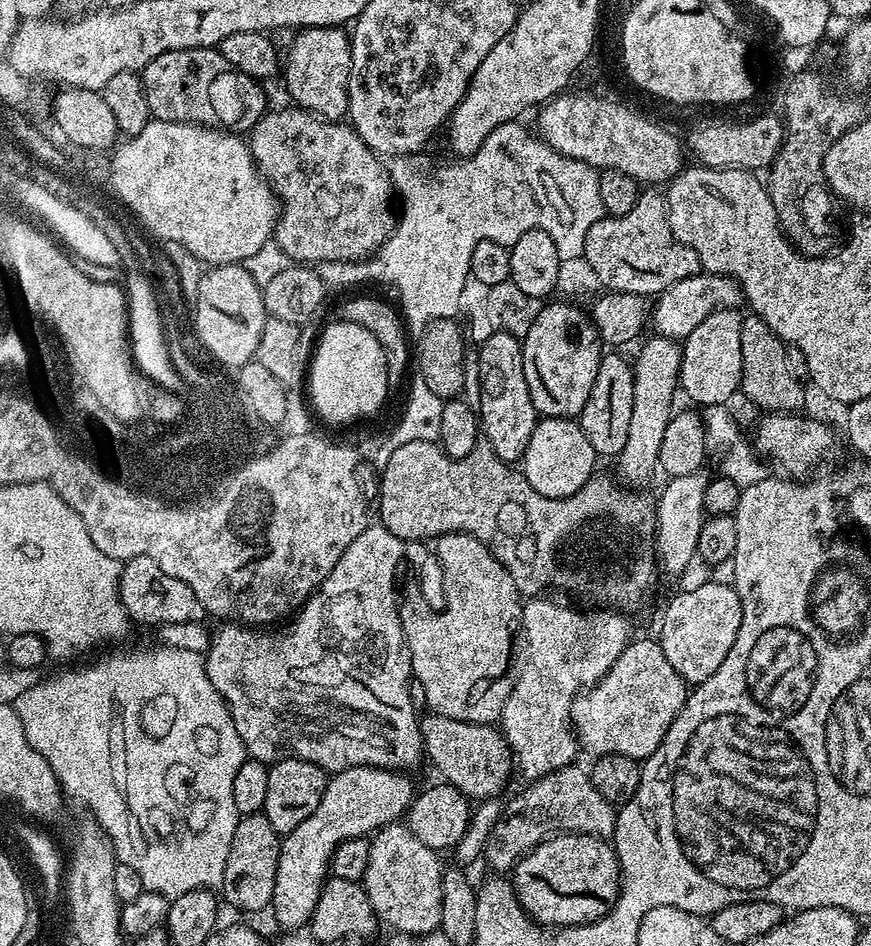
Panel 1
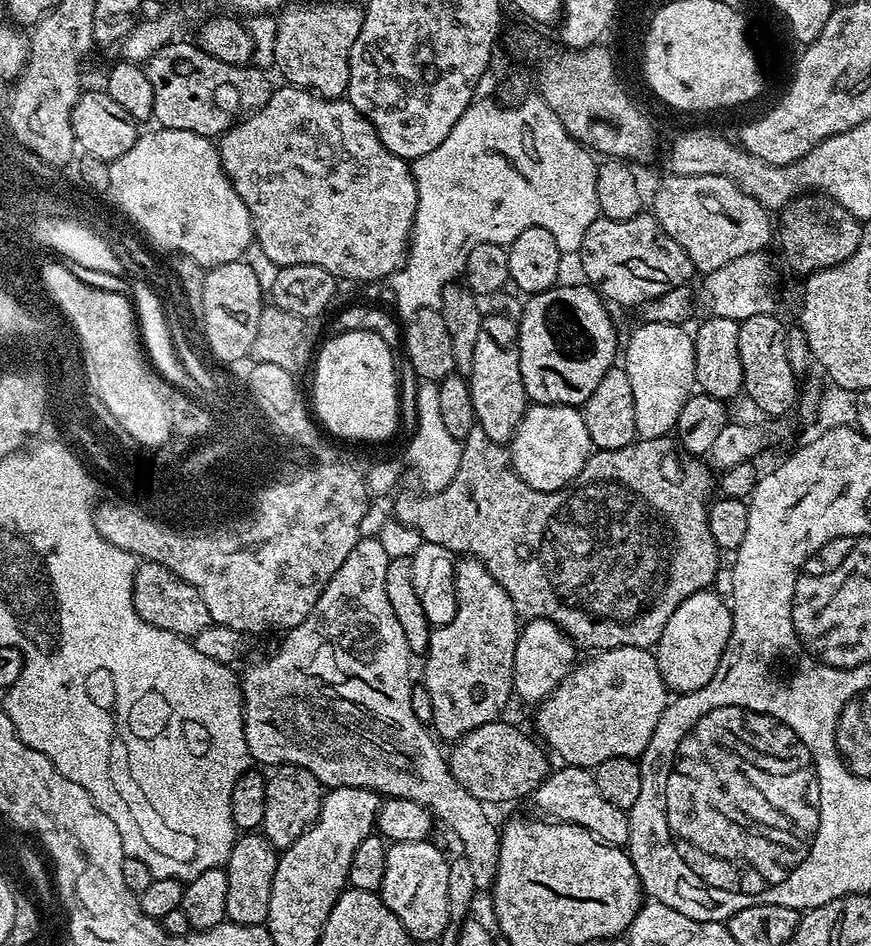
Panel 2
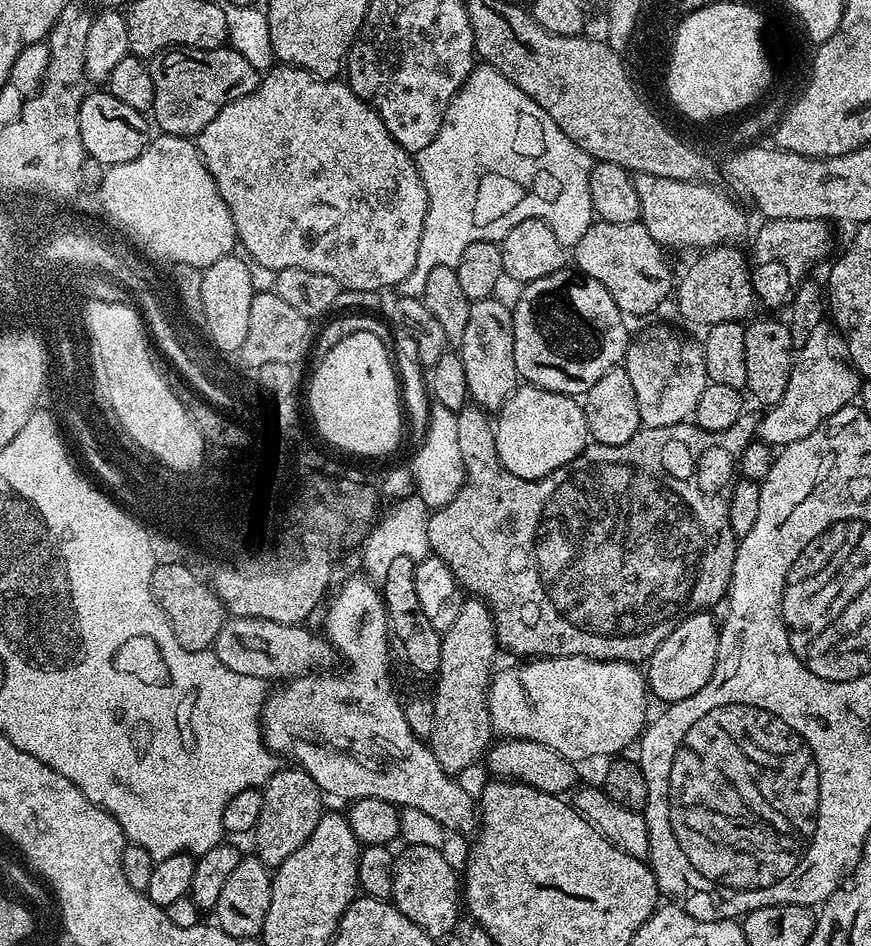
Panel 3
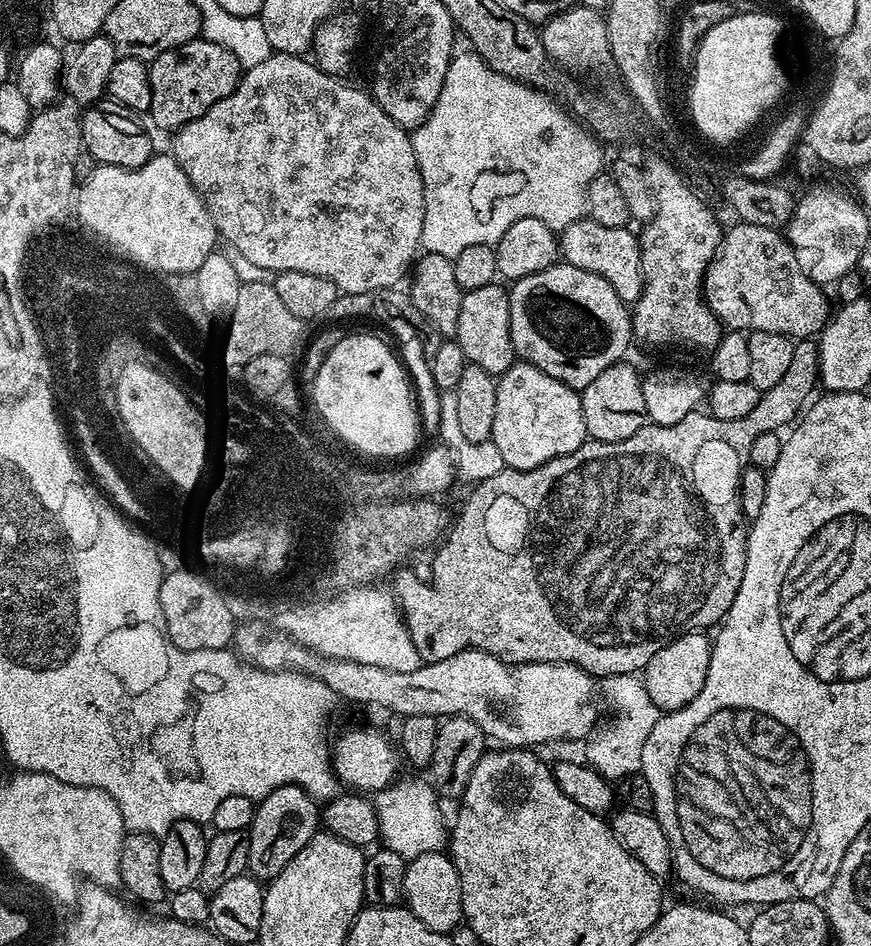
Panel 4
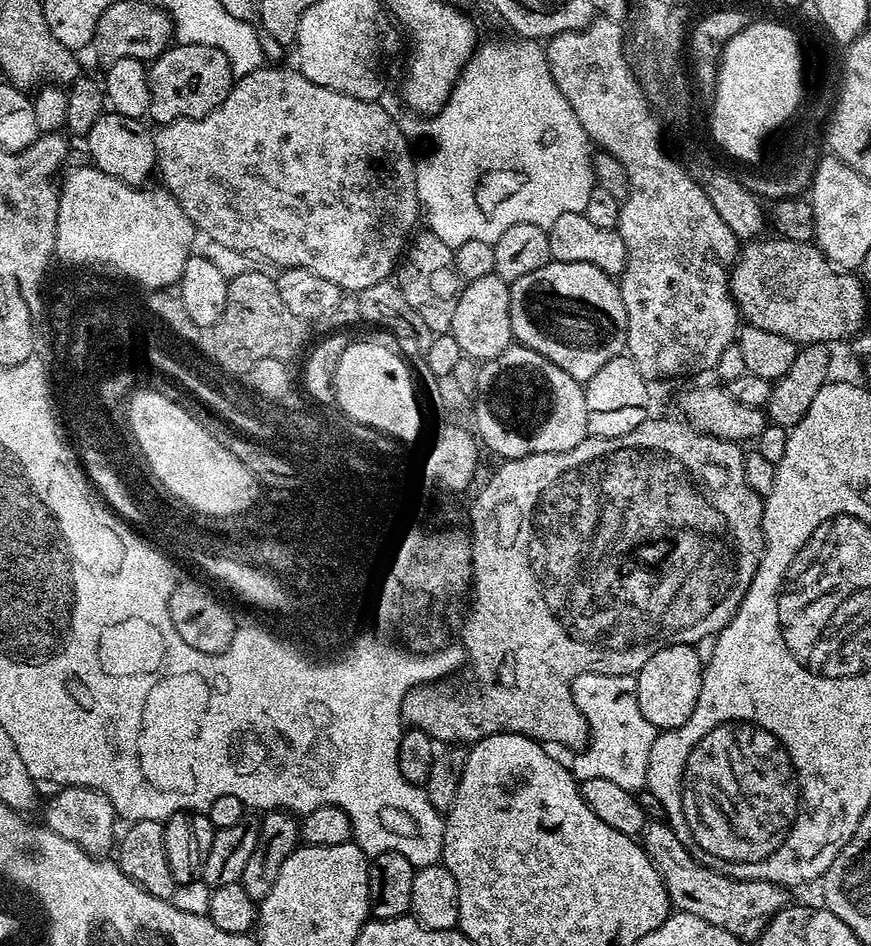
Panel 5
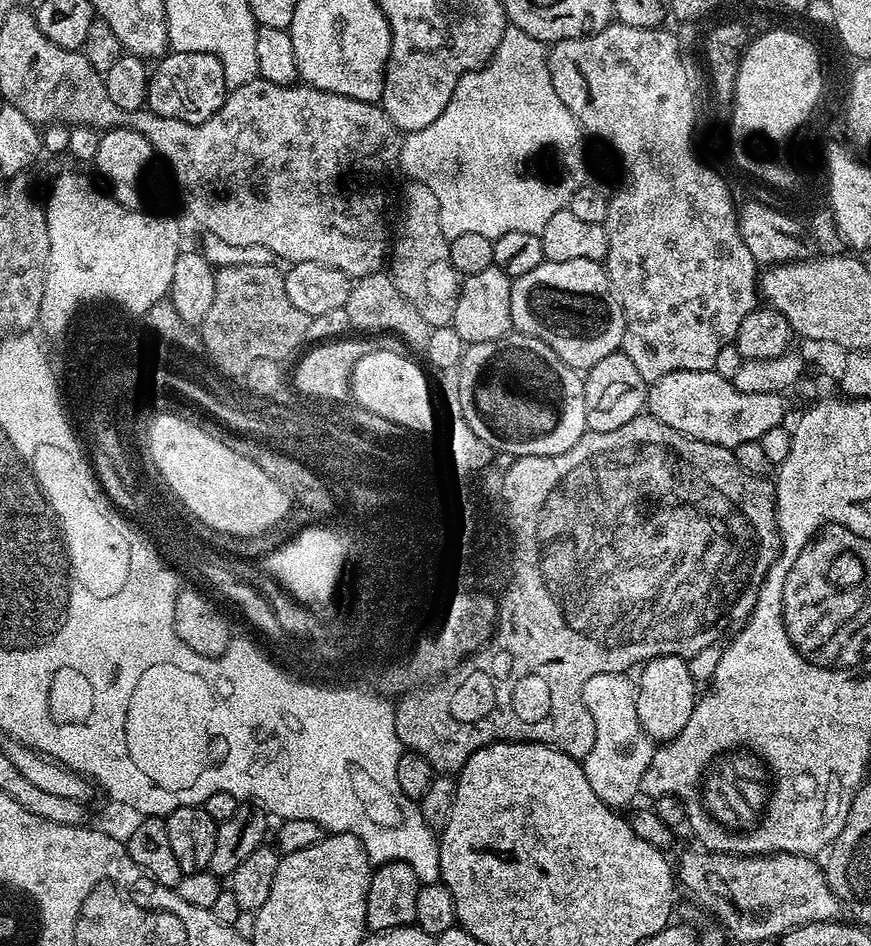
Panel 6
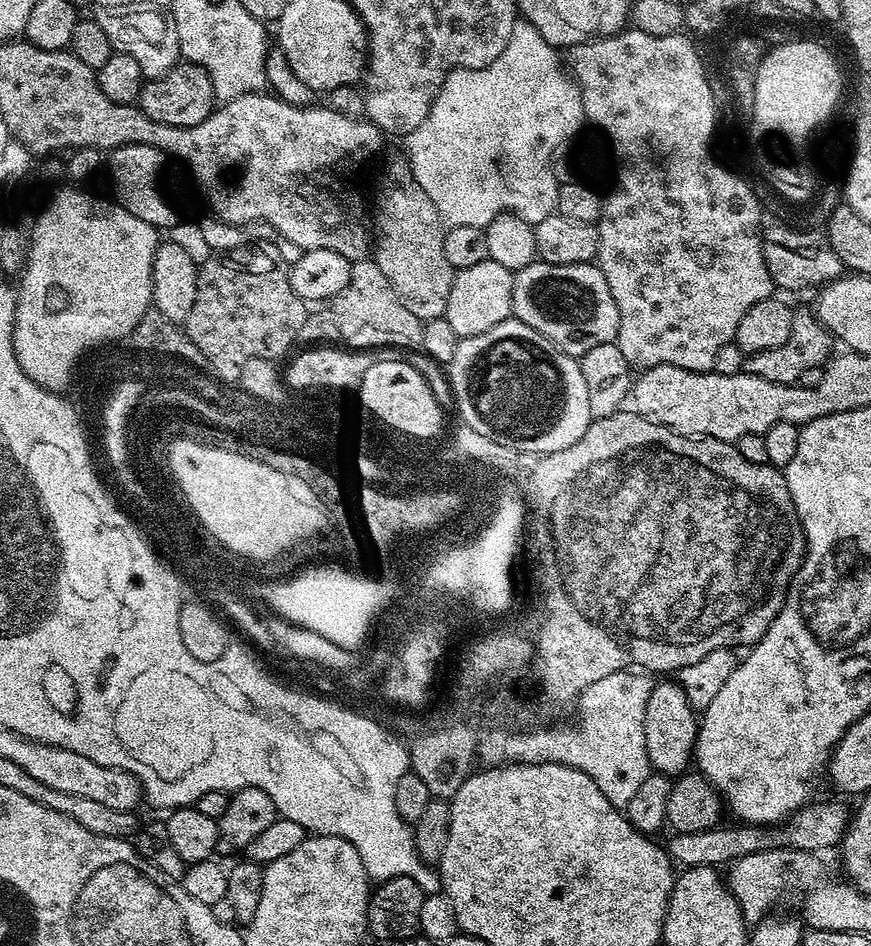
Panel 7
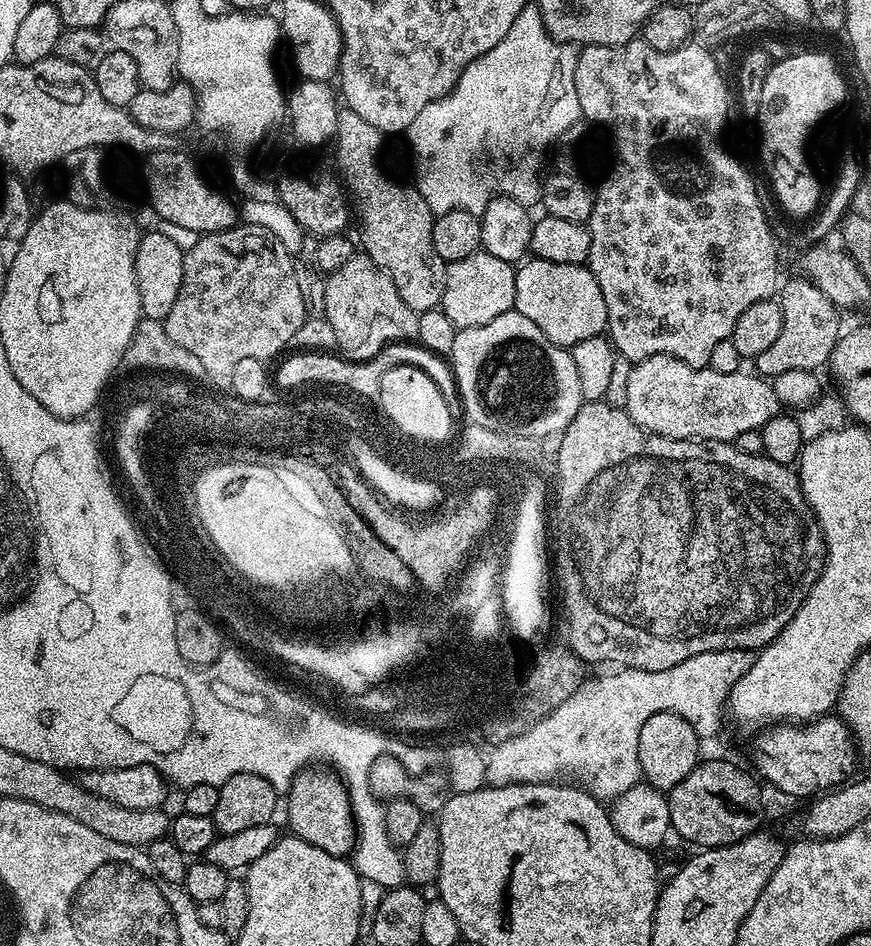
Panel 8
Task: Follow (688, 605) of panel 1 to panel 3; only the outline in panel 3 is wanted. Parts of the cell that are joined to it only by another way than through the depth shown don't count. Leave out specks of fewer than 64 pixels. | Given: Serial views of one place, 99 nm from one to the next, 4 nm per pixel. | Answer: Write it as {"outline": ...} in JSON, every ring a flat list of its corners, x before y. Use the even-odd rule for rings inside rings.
{"outline":[[711,611,696,612,687,616,678,627,669,634,666,642,658,646,646,661,646,683,653,697,664,700,665,705,682,702,682,698,690,698,690,694,698,694,706,682,710,682,710,674,714,674,714,666,718,662,718,646,720,645,720,628,718,620,712,617]]}

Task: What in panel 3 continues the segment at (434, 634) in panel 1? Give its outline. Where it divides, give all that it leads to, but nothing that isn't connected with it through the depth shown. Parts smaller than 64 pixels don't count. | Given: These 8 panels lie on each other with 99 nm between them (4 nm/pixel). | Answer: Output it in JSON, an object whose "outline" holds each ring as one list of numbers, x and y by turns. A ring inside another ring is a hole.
{"outline":[[479,598,465,599,458,620,443,633,440,642,440,667,435,677,436,696,431,697,434,706,434,730,426,741,434,758,438,758,438,766,442,766,448,776,459,777,460,772,466,771,479,756,481,759,493,743,494,729,488,713,488,685,494,675,492,659,495,658,496,652,498,653,496,624,492,620,492,612,487,603]]}

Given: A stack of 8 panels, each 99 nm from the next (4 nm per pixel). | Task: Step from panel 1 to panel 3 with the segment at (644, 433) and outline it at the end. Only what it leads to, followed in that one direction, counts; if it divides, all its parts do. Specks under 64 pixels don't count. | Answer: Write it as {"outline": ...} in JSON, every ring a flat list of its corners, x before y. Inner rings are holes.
{"outline":[[652,326,629,343,622,366,633,383,641,425,645,428,672,426,687,421,696,411,699,395,710,382,703,347,664,326]]}

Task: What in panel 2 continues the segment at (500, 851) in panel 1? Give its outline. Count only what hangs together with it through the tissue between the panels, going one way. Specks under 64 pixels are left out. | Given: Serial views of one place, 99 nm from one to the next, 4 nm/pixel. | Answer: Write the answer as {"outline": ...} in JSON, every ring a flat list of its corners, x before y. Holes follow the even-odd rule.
{"outline":[[560,766,557,772,556,769,549,771,547,778,536,787,535,800,536,808,540,811,537,813,553,821,582,826,608,844,624,846,628,843,627,811,602,798,602,793,595,785,595,778,589,769]]}

